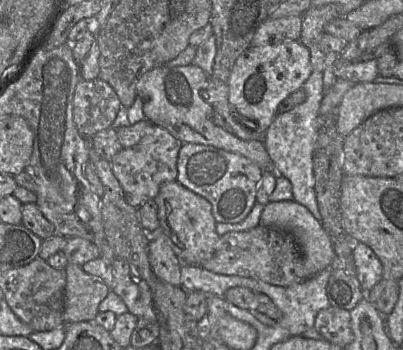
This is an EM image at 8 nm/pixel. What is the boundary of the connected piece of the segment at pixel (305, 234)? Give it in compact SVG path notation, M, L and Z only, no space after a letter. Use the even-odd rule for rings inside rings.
M294 200L269 202L264 207L260 224L289 233L294 237L303 256L306 277L315 276L332 265L336 257L332 241L322 224L304 205Z

